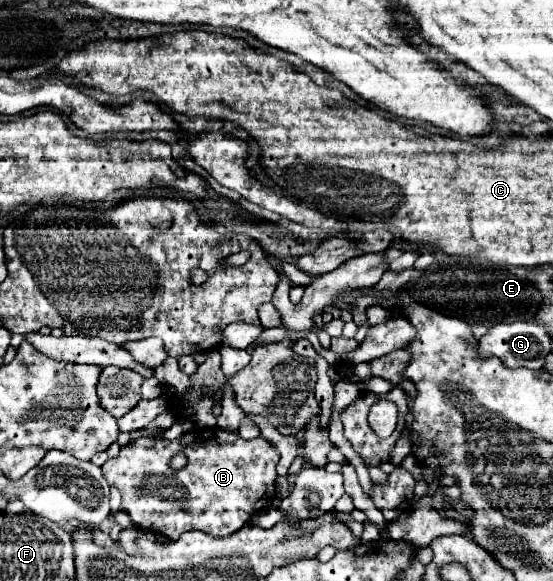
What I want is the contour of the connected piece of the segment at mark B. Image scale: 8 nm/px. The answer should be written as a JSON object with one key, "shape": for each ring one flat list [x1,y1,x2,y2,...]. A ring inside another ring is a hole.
{"shape":[[215,426,185,432,171,442,139,438,131,446,123,446,117,458,103,464,103,476,121,490,121,508,129,512,139,530,159,534,159,528,171,528,171,536,181,536,187,529,204,528,212,536,229,536,275,500,277,462,277,448,265,438,243,440,237,432],[177,452,187,456,187,464,181,470,171,470,169,462]]}

